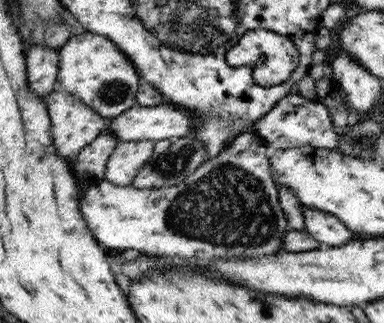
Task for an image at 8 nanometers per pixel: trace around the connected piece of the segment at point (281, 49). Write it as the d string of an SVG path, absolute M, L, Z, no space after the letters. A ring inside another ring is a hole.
M267 29L249 30L240 37L236 45L226 54L227 62L233 67L250 65L253 79L261 86L274 86L283 83L300 63L300 51L287 36ZM261 56L265 60L261 62Z

